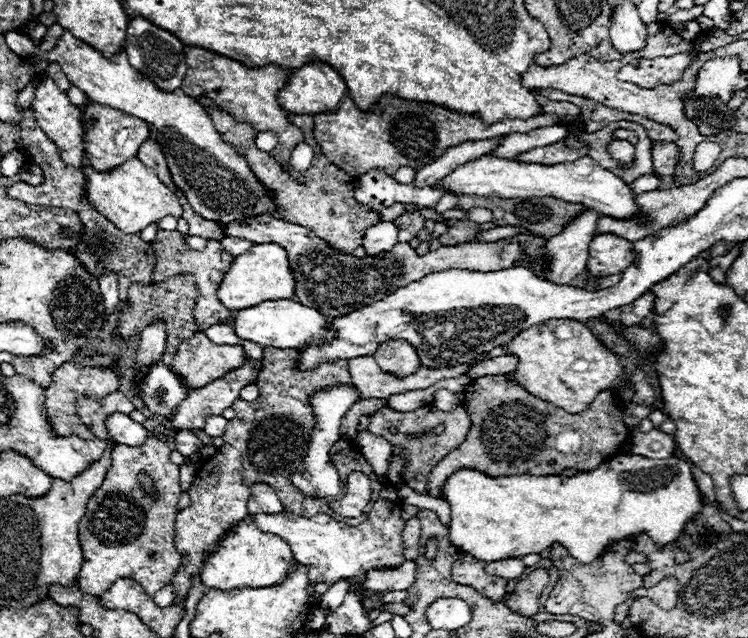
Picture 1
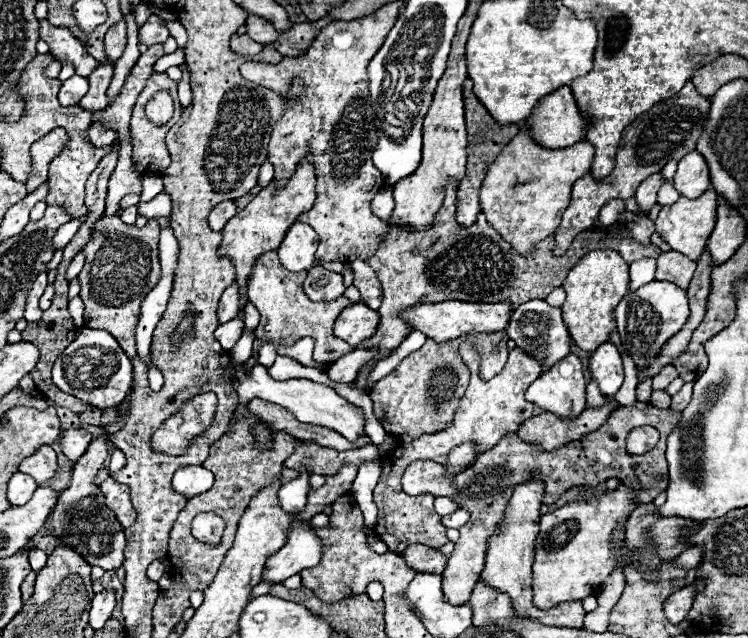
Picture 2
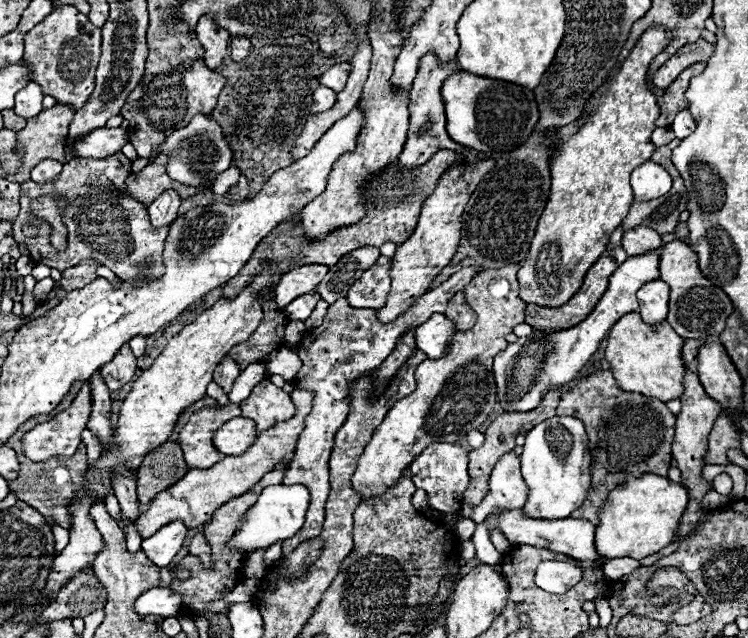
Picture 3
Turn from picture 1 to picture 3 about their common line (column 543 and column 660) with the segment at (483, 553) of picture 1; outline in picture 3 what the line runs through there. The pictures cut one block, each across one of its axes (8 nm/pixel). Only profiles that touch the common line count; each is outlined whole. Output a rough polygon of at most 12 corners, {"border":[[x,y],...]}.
{"border":[[648,474],[600,510],[596,550],[642,560],[674,542],[688,488]]}

